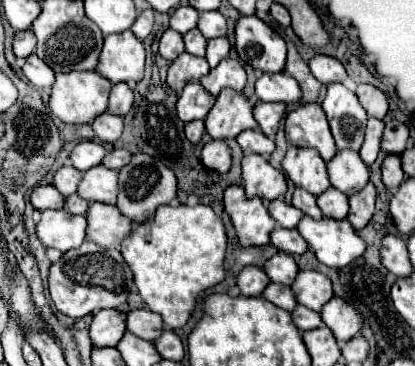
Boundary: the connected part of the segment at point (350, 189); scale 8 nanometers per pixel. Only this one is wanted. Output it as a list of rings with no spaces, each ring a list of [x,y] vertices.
[[[354,149],[338,151],[336,157],[328,163],[328,175],[332,187],[348,197],[358,193],[368,183],[368,167]]]

